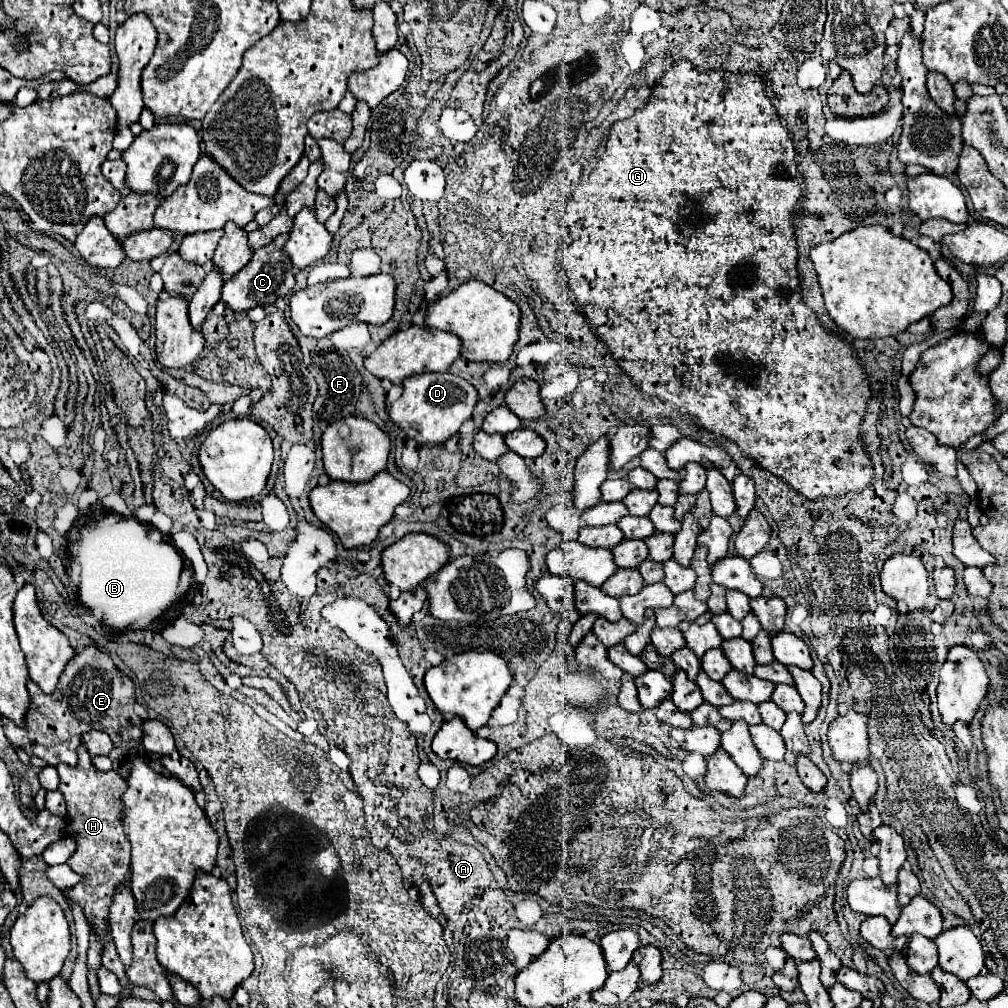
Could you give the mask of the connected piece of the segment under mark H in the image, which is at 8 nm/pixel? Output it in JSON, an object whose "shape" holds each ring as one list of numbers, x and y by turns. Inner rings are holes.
{"shape":[[79,746,79,762,75,766,61,764,57,766,57,772,61,778,59,792,65,796,67,802,65,838,73,838,77,844,75,852,67,860,67,866,77,874,87,876,87,882,79,882,67,888,65,898,67,902,79,904,83,908,83,914,87,916,87,922,93,928,97,940,105,944,105,938,111,932,109,908,115,898,115,890,119,890,119,882,127,882,129,878,131,846,119,822,121,794,125,792,127,782,115,770,97,770,83,746]]}

